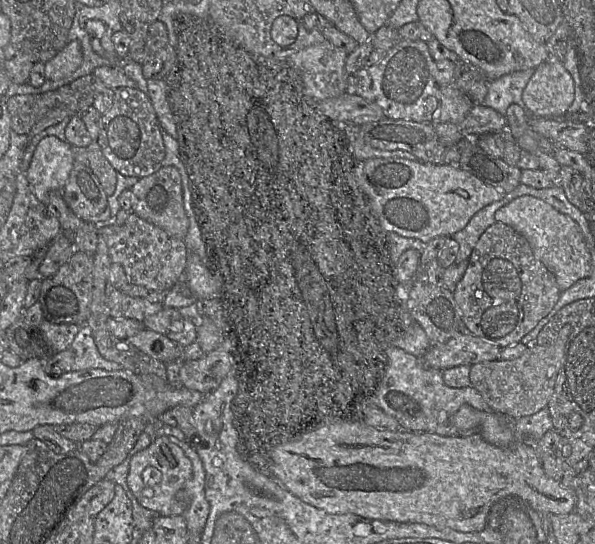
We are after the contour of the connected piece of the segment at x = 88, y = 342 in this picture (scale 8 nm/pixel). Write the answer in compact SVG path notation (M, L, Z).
M84 325L75 337L71 350L74 352L75 359L72 371L88 369L102 369L106 371L120 371L123 367L105 359L97 349L91 329Z

